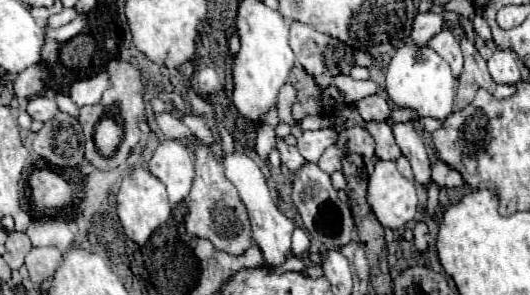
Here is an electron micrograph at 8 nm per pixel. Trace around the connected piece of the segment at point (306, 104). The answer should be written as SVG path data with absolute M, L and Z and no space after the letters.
M292 68L290 84L296 88L296 102L292 106L292 116L296 122L300 122L304 114L314 114L314 108L320 106L320 88L314 82L314 78L302 68Z

